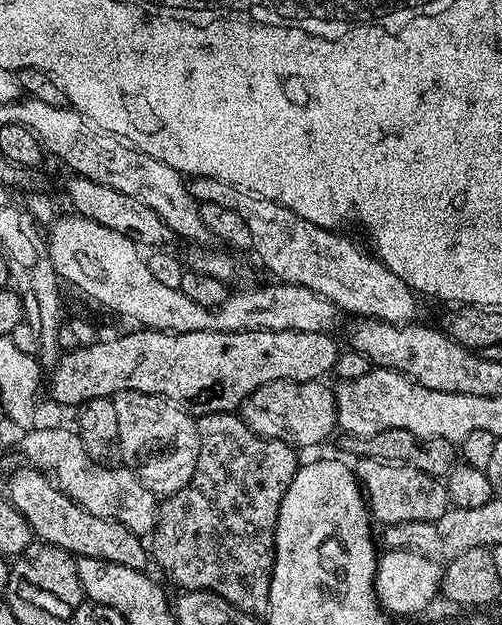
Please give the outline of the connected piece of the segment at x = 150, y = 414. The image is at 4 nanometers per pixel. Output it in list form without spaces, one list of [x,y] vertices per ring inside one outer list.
[[[120,392],[114,395],[116,421],[120,428],[118,449],[125,469],[131,470],[156,496],[180,492],[192,480],[200,456],[198,423],[177,402],[161,394]]]

